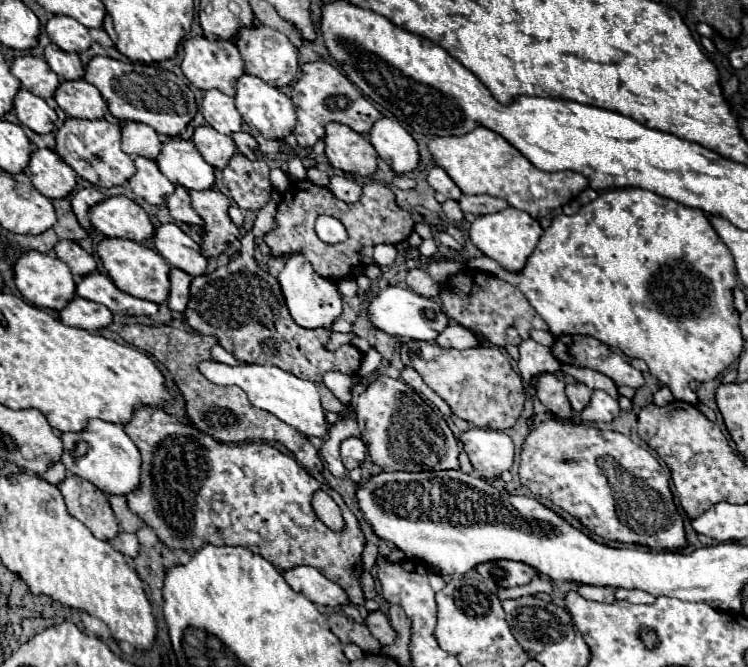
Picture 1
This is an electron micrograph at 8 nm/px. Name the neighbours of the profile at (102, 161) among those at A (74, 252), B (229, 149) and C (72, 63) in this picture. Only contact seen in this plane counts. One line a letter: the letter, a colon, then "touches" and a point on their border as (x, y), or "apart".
A: apart
B: apart
C: apart

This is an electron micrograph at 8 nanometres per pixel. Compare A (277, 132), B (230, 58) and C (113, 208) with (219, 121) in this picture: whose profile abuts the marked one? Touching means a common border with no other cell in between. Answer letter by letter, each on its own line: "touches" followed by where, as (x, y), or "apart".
A: touches (238, 113)
B: touches (220, 91)
C: apart

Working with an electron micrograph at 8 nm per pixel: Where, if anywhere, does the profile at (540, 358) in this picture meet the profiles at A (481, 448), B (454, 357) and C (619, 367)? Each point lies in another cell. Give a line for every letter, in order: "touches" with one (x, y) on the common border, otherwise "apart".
A: apart
B: touches (519, 373)
C: touches (554, 356)

